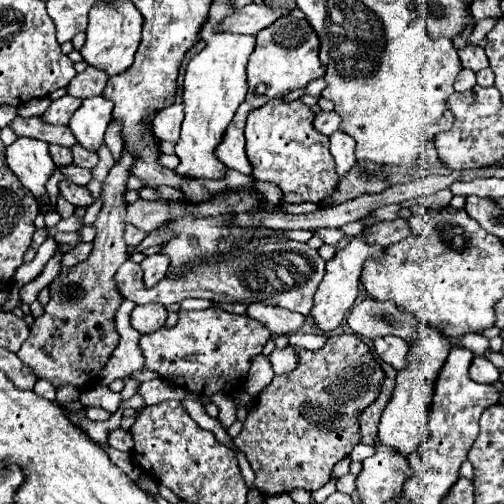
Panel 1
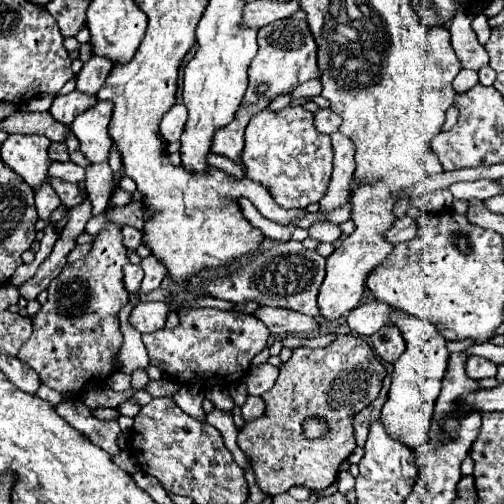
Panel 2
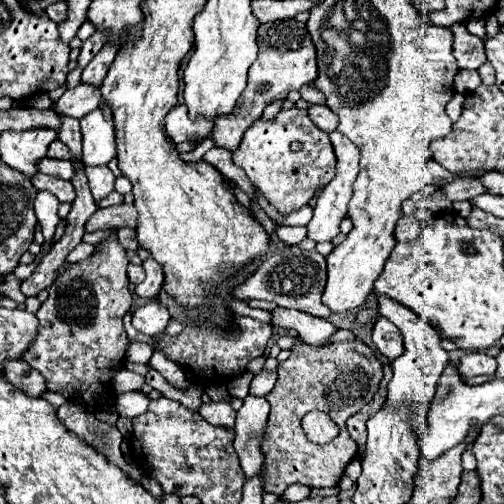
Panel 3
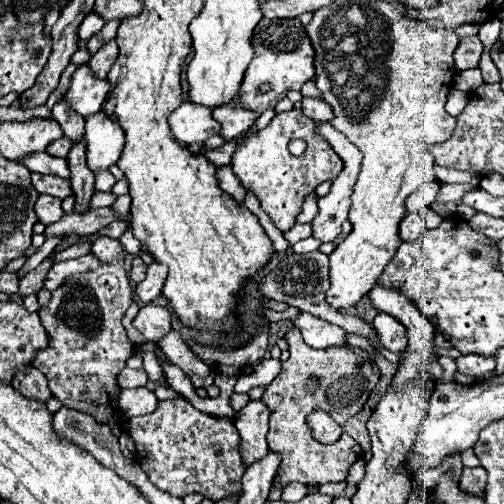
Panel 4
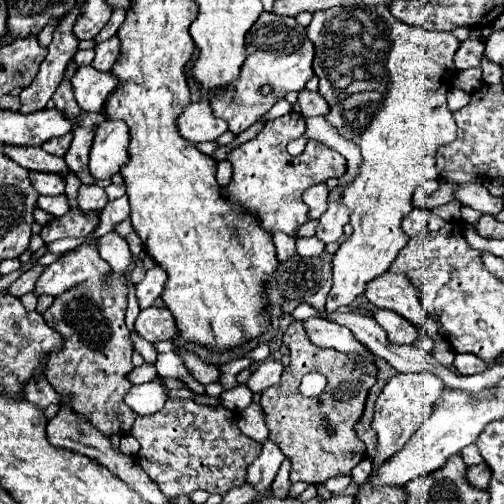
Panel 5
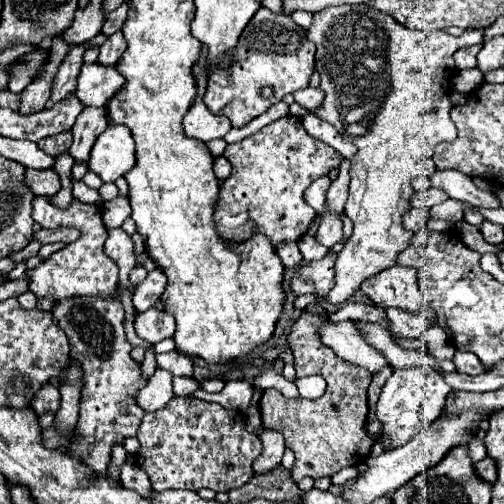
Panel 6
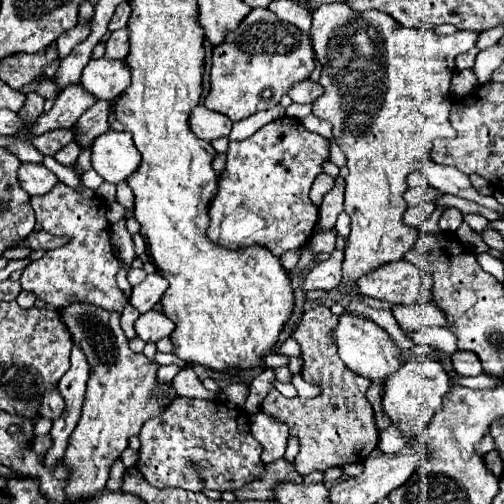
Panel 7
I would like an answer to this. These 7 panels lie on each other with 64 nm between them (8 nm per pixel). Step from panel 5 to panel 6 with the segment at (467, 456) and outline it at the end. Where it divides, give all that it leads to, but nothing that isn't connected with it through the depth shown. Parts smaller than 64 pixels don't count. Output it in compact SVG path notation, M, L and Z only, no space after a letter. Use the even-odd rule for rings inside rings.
M482 434L476 436L476 440L470 444L470 456L474 462L480 462L486 454L486 446L484 446L484 440L482 440Z

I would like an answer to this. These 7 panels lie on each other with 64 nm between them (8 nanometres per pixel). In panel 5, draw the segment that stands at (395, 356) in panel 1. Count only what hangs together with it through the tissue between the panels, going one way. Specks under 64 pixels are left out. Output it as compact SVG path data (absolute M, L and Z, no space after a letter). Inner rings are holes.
M378 310L374 318L376 322L380 322L380 326L388 334L388 340L392 340L394 344L412 344L420 336L420 328L416 324L392 310Z

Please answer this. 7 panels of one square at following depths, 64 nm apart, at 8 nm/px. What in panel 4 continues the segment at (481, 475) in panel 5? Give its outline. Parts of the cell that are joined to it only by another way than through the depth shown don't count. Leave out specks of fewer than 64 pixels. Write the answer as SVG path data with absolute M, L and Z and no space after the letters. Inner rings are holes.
M482 466L464 468L460 476L460 488L464 488L464 492L470 492L470 494L484 494L486 470Z

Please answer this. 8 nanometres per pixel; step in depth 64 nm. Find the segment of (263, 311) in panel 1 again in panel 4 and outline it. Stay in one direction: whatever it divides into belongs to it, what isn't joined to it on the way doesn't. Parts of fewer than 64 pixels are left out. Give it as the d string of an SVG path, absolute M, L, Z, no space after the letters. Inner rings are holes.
M300 314L294 324L302 330L304 342L308 342L312 348L330 348L330 346L348 346L346 336L348 332L342 330L336 324L330 324L326 320L320 320L312 314Z

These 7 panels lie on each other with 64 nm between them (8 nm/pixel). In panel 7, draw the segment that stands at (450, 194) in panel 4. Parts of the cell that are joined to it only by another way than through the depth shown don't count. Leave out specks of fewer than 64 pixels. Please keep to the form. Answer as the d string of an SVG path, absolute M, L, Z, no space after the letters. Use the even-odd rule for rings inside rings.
M422 186L422 188L410 188L404 194L404 200L408 206L416 206L416 204L424 204L424 202L434 202L438 196L438 190L432 186Z

